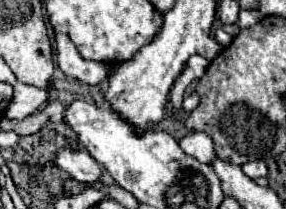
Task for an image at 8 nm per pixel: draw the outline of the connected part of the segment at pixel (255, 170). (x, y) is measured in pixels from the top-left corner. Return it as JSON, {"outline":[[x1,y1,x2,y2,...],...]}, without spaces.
{"outline":[[250,161,250,163,244,163,244,165,242,165,242,171,244,171,248,177,256,179,256,177,264,177,264,175,268,173,268,167,266,167,264,161]]}

